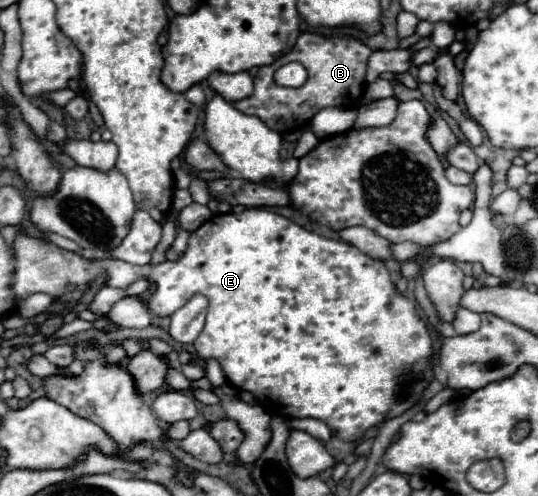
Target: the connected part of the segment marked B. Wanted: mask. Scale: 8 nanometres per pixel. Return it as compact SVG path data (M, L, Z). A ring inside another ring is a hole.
M302 33L294 45L294 49L274 63L262 67L254 77L254 93L246 99L240 99L234 103L234 107L246 115L258 115L270 129L286 135L294 131L306 129L310 125L312 117L326 109L326 107L342 107L342 109L356 109L360 107L362 93L366 87L364 75L366 75L366 61L370 57L372 49L364 45L360 39L350 35L336 35L336 37L324 37L320 33ZM298 61L306 67L308 79L302 87L290 89L280 87L274 83L274 73L282 65Z

